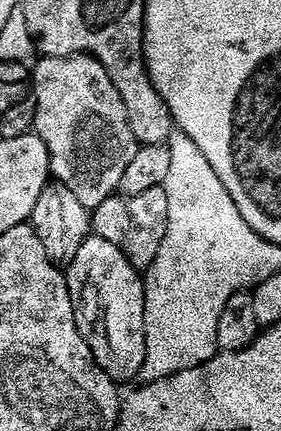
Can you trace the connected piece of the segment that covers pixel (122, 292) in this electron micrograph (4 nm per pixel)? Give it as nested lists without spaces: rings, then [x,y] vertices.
[[[92,235],[78,247],[78,255],[66,269],[68,290],[72,296],[72,306],[76,316],[76,326],[86,339],[98,367],[106,371],[111,381],[136,381],[142,371],[142,363],[146,363],[146,315],[144,314],[144,282],[141,274],[114,247],[114,243],[106,243],[106,239]]]

